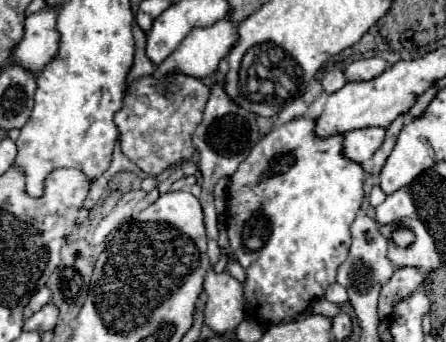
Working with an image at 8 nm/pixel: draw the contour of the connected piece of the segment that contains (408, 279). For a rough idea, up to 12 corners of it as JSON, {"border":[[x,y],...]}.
{"border":[[417,268],[395,270],[379,296],[379,320],[425,282]]}

